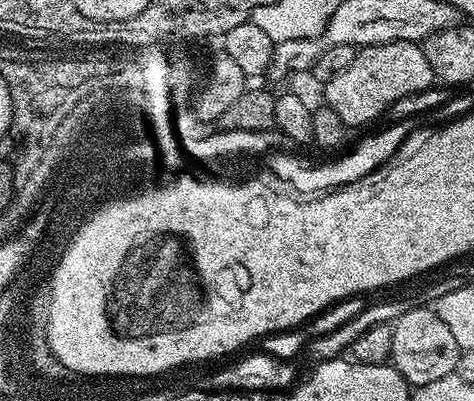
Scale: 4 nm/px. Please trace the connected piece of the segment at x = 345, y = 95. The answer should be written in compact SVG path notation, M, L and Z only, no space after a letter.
M419 42L361 46L354 56L354 64L346 72L338 72L334 80L323 83L323 101L342 116L349 128L356 128L374 121L379 114L387 115L395 101L429 90L436 81L434 68L430 68L430 60L426 60L426 52Z

